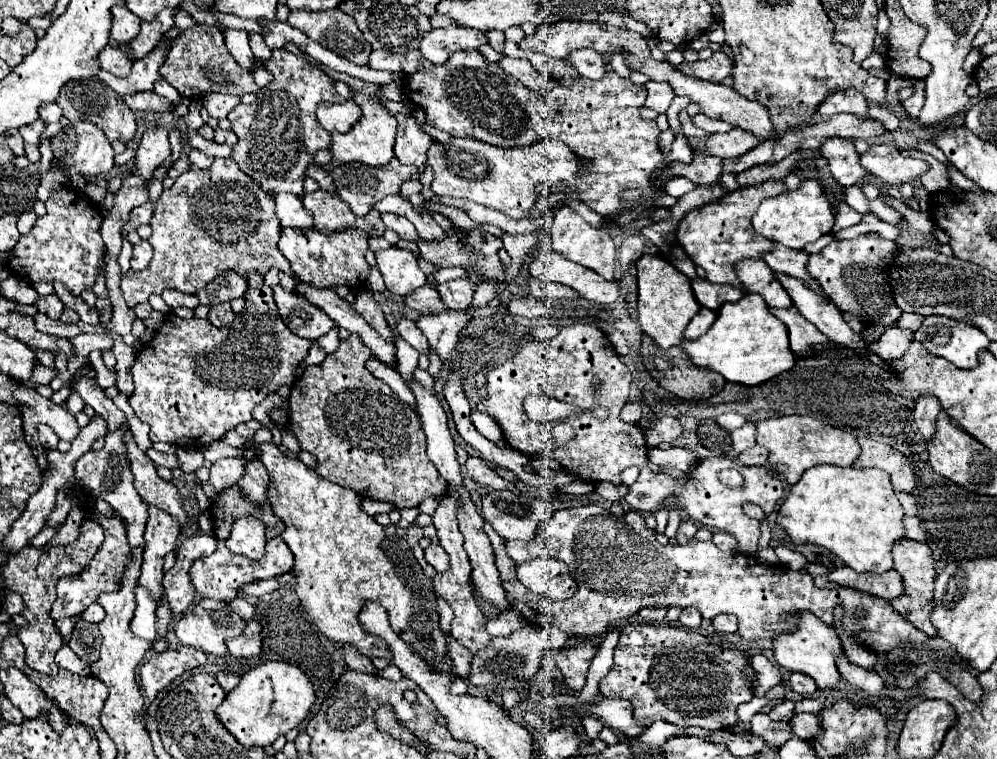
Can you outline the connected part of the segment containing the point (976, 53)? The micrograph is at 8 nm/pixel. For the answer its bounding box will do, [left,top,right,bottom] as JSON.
[963,48,981,74]

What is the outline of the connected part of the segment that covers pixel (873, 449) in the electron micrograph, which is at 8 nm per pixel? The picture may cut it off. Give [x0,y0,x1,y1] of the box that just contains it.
[852,437,916,492]

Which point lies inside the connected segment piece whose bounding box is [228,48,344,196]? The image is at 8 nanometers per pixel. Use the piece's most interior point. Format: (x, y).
(278, 134)

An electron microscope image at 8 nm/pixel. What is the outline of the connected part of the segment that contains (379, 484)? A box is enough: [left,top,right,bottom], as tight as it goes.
[288,334,446,510]

